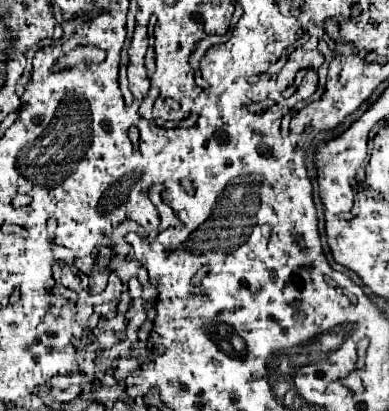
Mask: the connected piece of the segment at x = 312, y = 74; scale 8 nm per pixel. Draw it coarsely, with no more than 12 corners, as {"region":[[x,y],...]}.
{"region":[[313,64],[295,93],[286,100],[290,110],[302,100],[307,100],[317,89],[317,70]]}

